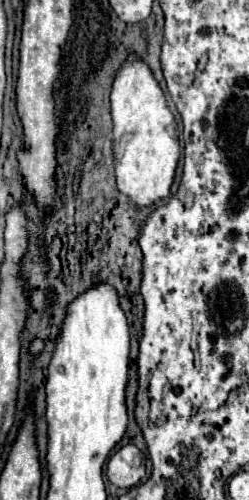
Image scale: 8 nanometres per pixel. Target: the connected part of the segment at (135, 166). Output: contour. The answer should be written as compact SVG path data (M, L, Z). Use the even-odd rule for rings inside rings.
M129 57L115 75L111 91L111 115L119 193L125 195L137 209L169 197L181 155L179 131L159 83L143 61Z

